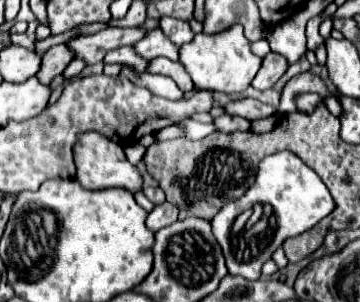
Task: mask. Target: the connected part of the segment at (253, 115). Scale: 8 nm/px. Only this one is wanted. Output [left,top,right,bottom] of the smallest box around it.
[224,98,276,120]

